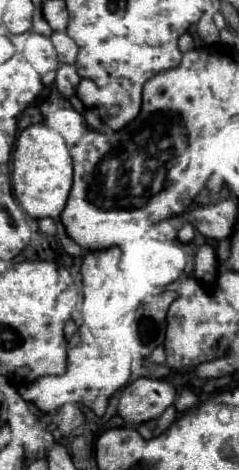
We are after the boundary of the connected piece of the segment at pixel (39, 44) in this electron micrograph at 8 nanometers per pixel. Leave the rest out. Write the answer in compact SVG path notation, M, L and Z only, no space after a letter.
M25 33L21 53L31 63L31 67L37 69L41 75L47 71L55 71L59 67L57 51L51 39L41 33Z

